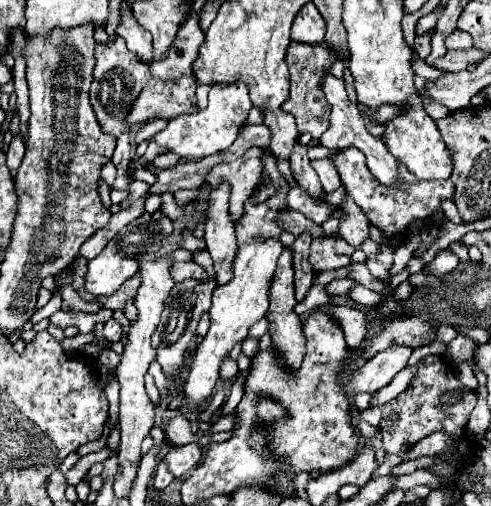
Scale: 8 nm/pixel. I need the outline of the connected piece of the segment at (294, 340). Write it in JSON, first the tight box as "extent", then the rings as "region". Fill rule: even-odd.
{"extent":[267,246,305,368],"region":[[[291,246],[285,248],[285,252],[281,254],[279,262],[277,262],[277,272],[275,272],[275,278],[273,278],[273,284],[271,284],[271,304],[269,304],[269,312],[267,312],[267,318],[269,318],[269,334],[273,338],[273,344],[283,360],[293,366],[293,368],[299,368],[301,366],[301,360],[303,360],[303,352],[305,352],[305,336],[303,336],[303,330],[301,330],[301,320],[299,316],[293,312],[293,306],[297,304],[295,300],[295,292],[293,292],[293,264],[291,264]]]}

